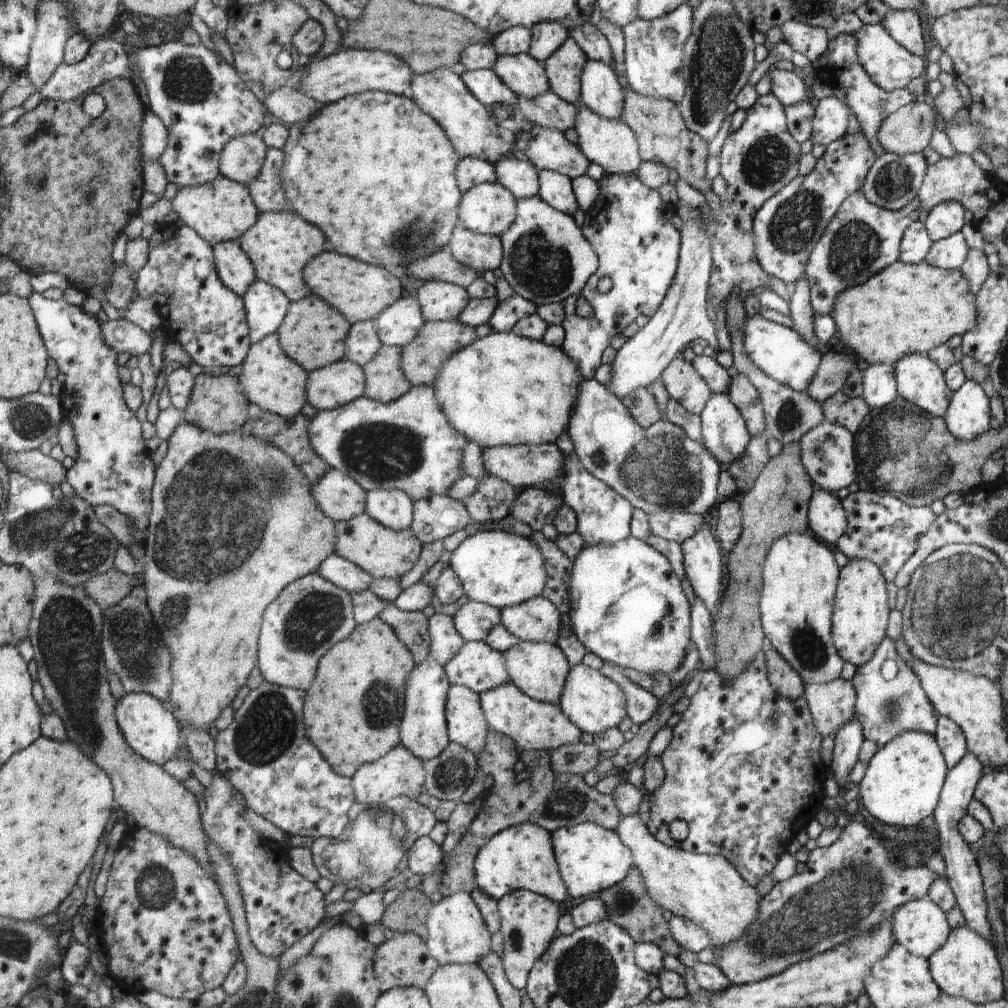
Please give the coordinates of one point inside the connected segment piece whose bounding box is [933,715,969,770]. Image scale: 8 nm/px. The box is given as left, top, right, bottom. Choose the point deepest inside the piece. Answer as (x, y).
(951, 739)

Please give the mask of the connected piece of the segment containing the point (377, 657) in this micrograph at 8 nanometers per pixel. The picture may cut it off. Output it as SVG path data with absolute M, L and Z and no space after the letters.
M380 617L358 625L344 644L336 644L336 648L324 656L324 664L320 664L320 680L316 680L316 688L308 690L308 736L312 736L312 744L316 744L337 773L352 778L363 764L377 761L399 746L398 742L402 743L398 738L398 726L405 711L406 679L415 665L407 645Z

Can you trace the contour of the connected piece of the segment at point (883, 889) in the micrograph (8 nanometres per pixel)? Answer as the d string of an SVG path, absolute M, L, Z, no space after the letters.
M852 817L833 844L824 848L816 847L810 851L806 868L804 872L777 882L768 894L762 896L757 920L736 943L732 943L730 947L713 949L715 965L732 984L745 985L768 979L786 971L793 964L808 960L832 947L838 947L840 943L879 925L904 903L927 897L931 884L939 876L926 865L916 868L898 866L896 860L888 856L880 840L876 840L868 832L864 823L858 824Z

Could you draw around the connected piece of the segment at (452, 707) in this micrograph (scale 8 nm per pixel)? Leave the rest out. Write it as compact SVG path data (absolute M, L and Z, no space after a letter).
M451 685L446 696L445 715L450 740L477 754L482 752L488 730L479 693L464 685Z

